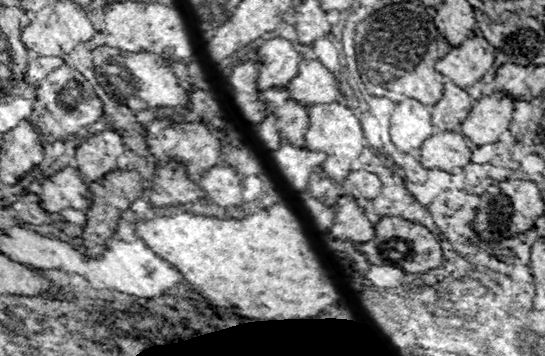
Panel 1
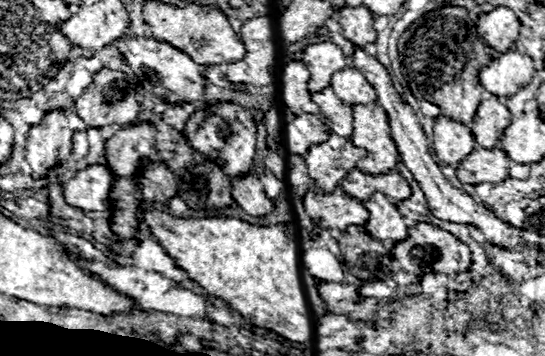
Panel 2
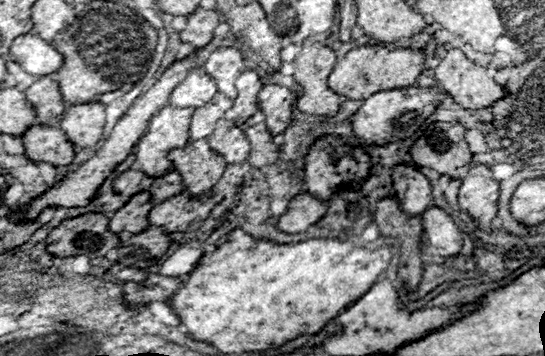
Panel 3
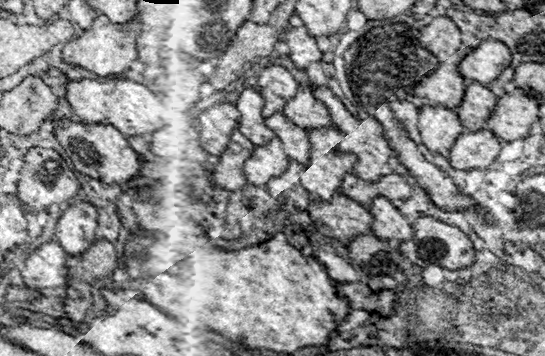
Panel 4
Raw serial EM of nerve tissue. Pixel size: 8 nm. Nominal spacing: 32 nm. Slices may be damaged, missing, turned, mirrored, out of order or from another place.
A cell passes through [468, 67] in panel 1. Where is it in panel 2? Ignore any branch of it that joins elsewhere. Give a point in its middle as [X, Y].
[507, 75]

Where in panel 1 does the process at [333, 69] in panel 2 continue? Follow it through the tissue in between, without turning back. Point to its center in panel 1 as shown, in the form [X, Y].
[280, 63]

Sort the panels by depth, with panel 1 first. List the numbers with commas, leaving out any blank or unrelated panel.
1, 4, 3, 2

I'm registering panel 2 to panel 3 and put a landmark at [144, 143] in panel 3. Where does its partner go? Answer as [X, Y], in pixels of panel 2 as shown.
[393, 148]

